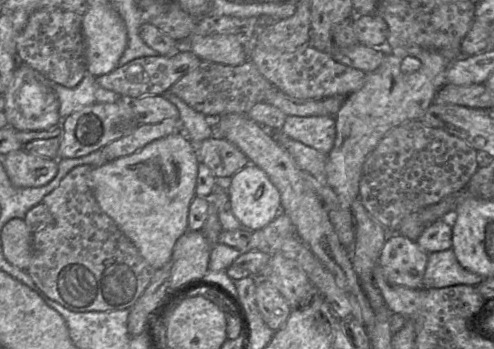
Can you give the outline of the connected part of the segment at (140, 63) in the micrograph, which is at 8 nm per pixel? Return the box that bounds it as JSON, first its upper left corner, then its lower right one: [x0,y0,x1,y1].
[95,49,201,99]

